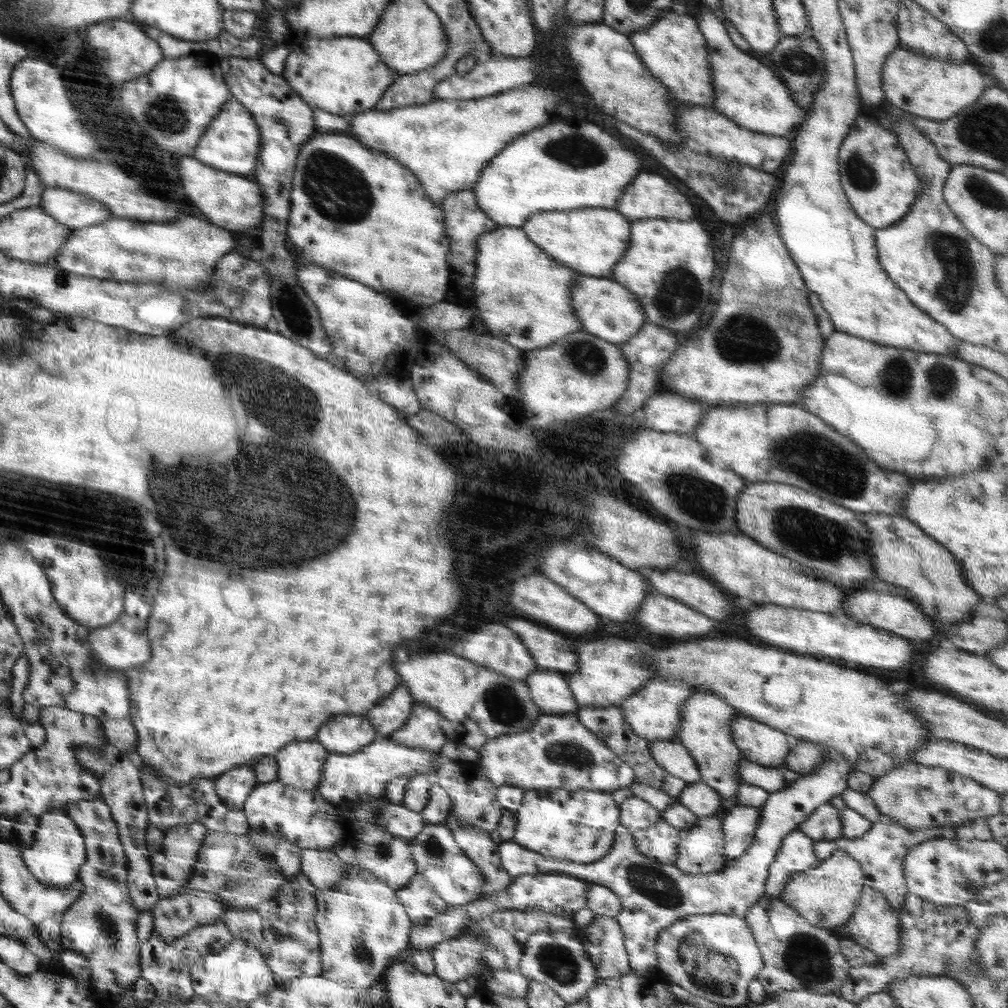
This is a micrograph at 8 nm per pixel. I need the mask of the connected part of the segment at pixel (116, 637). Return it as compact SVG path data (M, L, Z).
M124 613L115 623L106 627L91 629L88 641L91 643L92 655L96 658L98 666L110 667L116 671L138 668L140 664L147 663L152 656L152 648L147 637L147 619L128 616Z

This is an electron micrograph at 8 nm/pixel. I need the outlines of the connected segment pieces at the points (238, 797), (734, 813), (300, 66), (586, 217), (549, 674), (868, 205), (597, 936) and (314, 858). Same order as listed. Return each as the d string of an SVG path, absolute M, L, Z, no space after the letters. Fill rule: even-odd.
M240 765L215 778L217 796L229 810L242 810L257 785L259 783L253 765Z
M736 805L724 817L722 828L726 866L748 851L753 840L753 833L758 827L760 813L760 809Z
M363 37L314 38L302 46L292 46L282 77L306 104L335 115L350 116L374 109L376 102L393 84L398 72L380 60L378 51Z
M580 208L567 211L540 211L521 226L528 239L548 255L578 272L596 277L611 277L614 266L628 250L631 219L615 208Z
M538 670L524 681L530 689L532 702L545 714L562 715L577 711L576 699L570 691L566 675L562 672Z
M862 115L840 145L838 166L841 185L853 211L875 229L900 222L922 192L920 177L904 153L897 134L865 120Z
M596 915L594 922L580 930L588 957L594 962L598 981L624 977L630 971L624 933L616 918Z
M302 849L300 872L308 876L308 880L316 888L330 888L344 879L344 863L331 849Z

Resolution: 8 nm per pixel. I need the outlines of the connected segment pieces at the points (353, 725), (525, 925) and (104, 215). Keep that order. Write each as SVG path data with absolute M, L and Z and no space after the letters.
M336 715L323 724L314 737L332 753L352 754L379 737L363 715Z
M510 909L492 912L486 924L496 928L504 928L506 932L510 932L516 938L521 946L535 932L546 931L548 929L578 928L573 918L563 918L535 909L529 911Z
M46 188L39 205L48 215L73 229L91 227L112 218L107 204L70 189Z

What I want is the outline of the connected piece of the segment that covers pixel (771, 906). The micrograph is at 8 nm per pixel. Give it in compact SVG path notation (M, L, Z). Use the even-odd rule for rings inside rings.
M765 892L758 899L758 902L751 905L744 920L748 923L754 935L755 944L758 945L763 959L764 966L758 973L757 979L762 983L768 995L775 994L778 991L800 989L808 989L816 994L825 995L837 992L838 988L847 980L851 966L841 953L840 941L834 932L820 928L820 926L812 926L802 916L799 916L794 910L783 904L779 897L768 895Z

